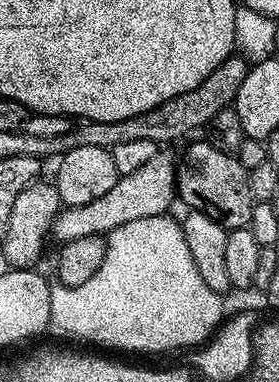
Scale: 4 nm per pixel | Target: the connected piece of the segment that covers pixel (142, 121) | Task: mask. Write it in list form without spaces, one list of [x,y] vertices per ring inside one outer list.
[[[232,55],[222,62],[196,89],[170,98],[169,101],[162,102],[161,105],[149,109],[146,113],[119,122],[82,122],[80,124],[82,131],[89,133],[86,143],[108,149],[113,145],[121,145],[122,142],[139,140],[153,141],[156,145],[167,145],[167,142],[175,141],[197,128],[200,130],[217,112],[234,102],[236,93],[245,79],[248,66],[248,60],[244,56]]]

